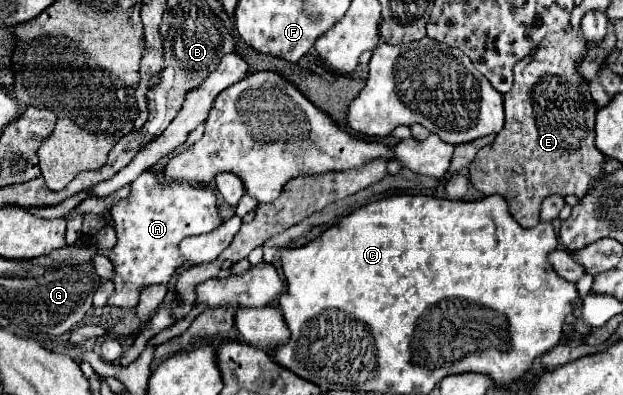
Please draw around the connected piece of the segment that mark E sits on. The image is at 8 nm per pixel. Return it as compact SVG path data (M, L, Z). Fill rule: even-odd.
M576 27L566 29L562 33L550 33L542 39L542 45L528 57L524 57L514 67L514 87L504 95L504 113L506 123L504 129L496 135L496 139L482 147L474 161L470 163L470 183L482 191L484 195L502 195L508 205L512 217L522 227L534 227L540 223L540 207L542 201L550 195L576 195L584 197L592 183L596 183L604 171L606 157L594 145L594 121L596 121L596 103L588 91L588 81L578 73L580 63L586 55L586 43L578 35ZM562 41L576 41L578 47L568 47Z

